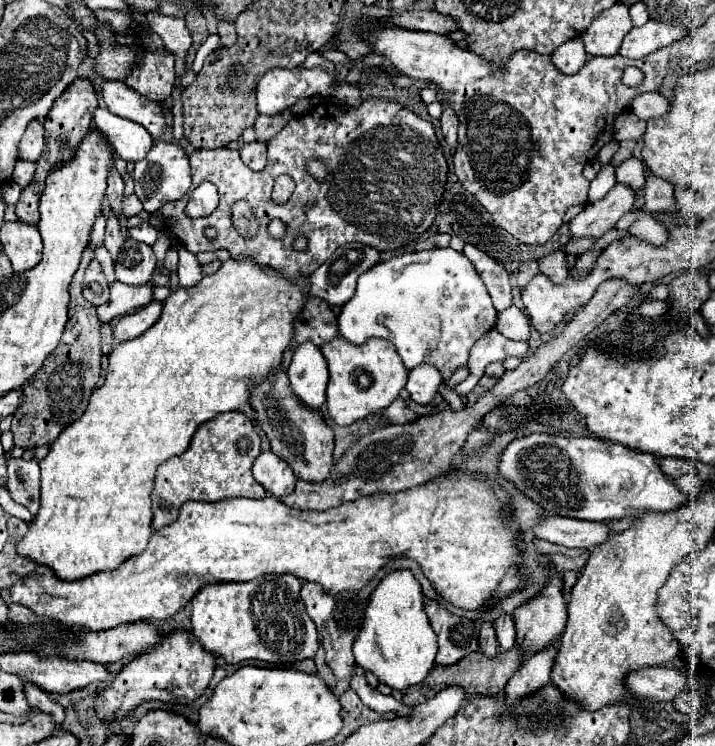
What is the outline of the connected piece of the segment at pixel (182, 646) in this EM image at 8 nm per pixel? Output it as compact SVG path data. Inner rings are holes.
M173 632L163 638L163 642L143 656L131 660L121 668L121 672L97 694L95 712L99 720L111 722L111 718L127 718L131 710L141 706L145 700L173 702L177 698L195 700L207 688L215 672L215 656L205 652L199 640L189 632Z

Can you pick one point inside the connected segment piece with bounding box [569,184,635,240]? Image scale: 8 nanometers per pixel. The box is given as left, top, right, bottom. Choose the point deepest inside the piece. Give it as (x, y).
(599, 217)

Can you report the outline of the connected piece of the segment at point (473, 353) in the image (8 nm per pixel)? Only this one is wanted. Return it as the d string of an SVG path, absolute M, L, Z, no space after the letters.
M495 329L490 330L481 340L477 340L477 344L471 346L469 362L467 362L469 376L461 384L455 386L455 392L461 394L461 396L469 394L477 386L481 376L485 374L485 366L489 362L501 362L507 356L525 358L527 356L527 348L529 348L527 342L509 340Z

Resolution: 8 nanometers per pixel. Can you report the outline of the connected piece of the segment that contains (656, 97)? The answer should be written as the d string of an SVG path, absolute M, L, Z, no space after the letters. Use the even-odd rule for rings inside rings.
M643 92L633 98L631 110L643 120L651 120L663 116L669 110L669 100L659 92Z

